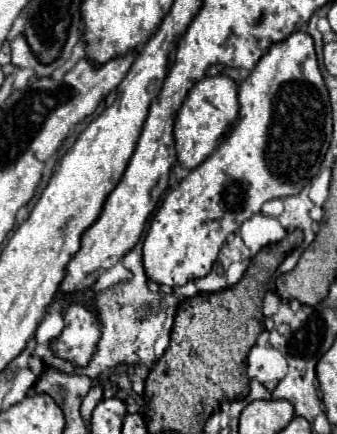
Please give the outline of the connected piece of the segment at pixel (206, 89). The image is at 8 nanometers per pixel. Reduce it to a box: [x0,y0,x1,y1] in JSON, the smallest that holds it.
[175,76,239,170]

